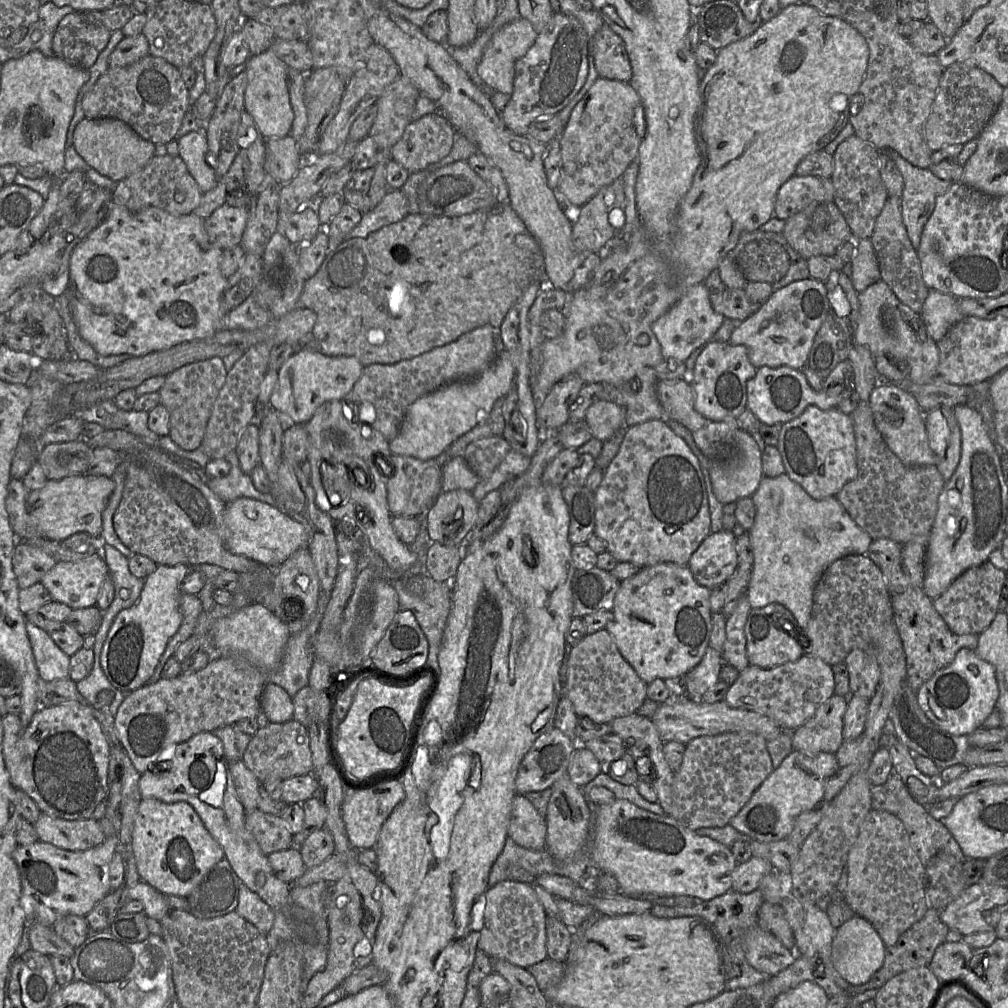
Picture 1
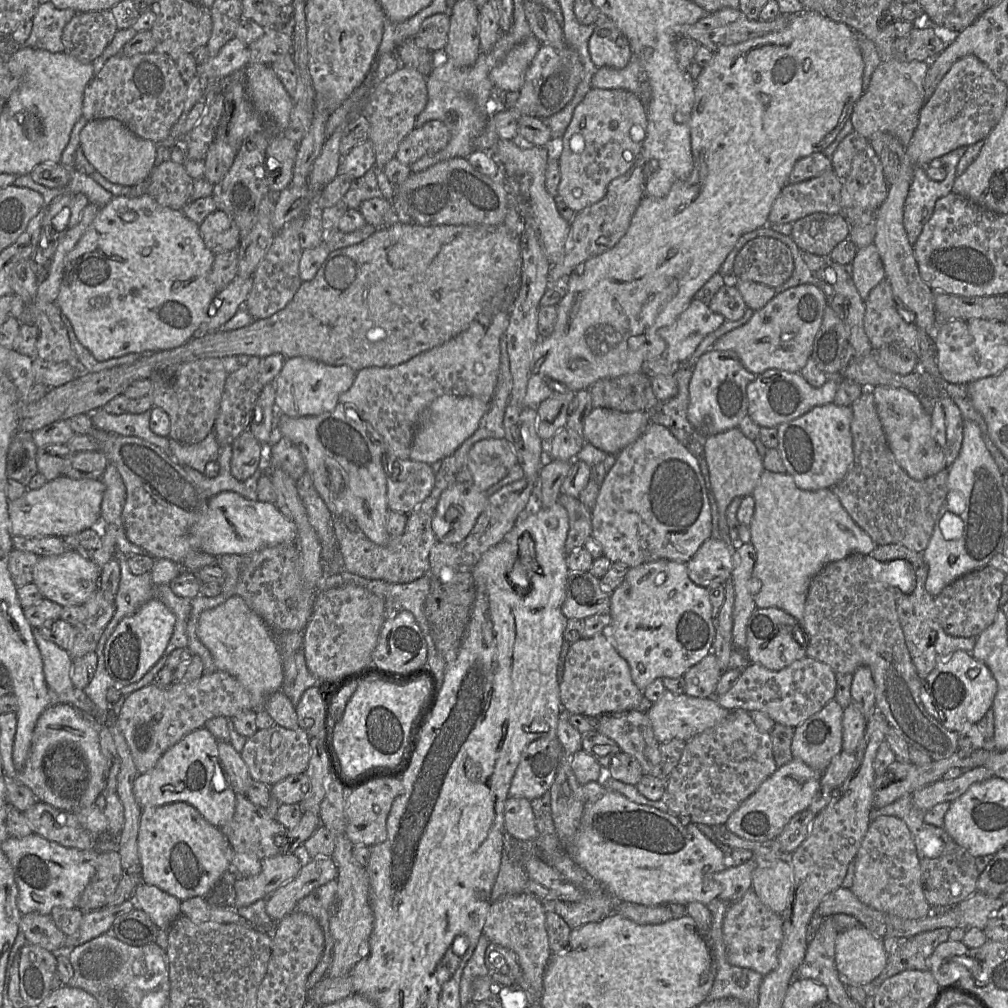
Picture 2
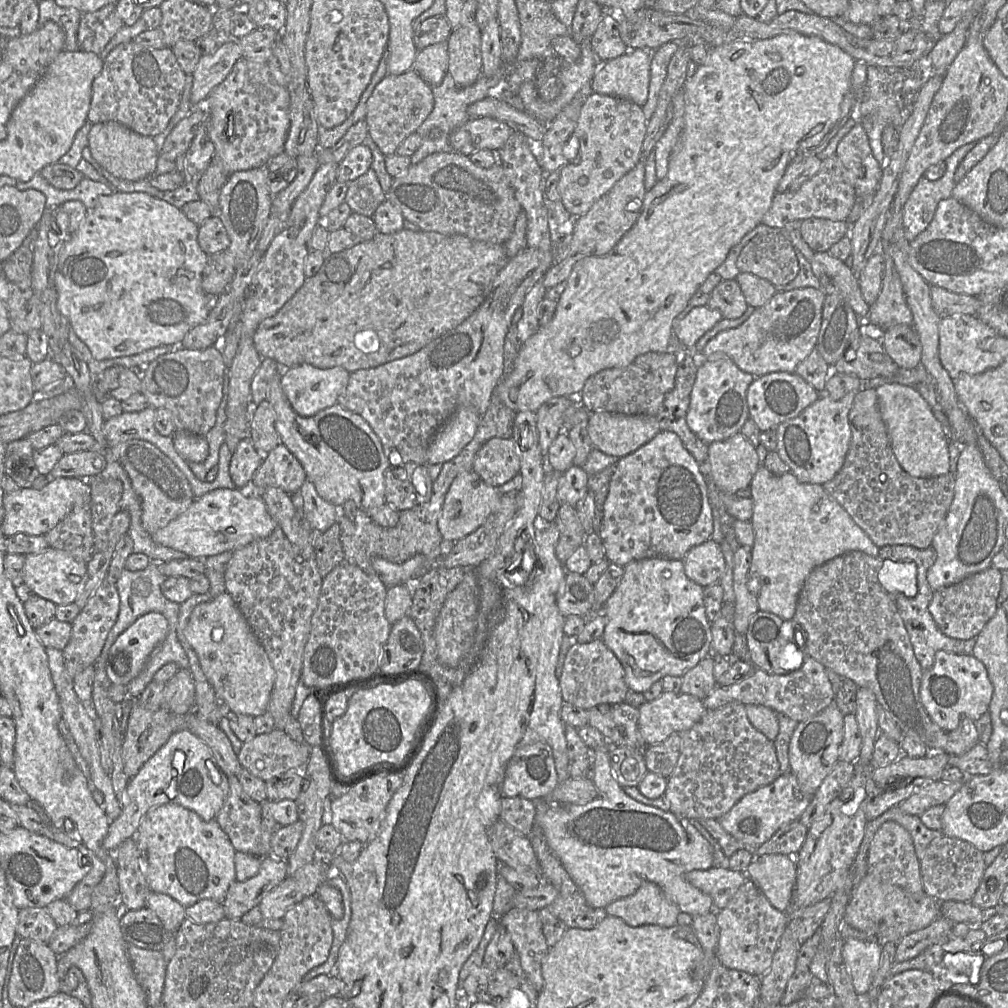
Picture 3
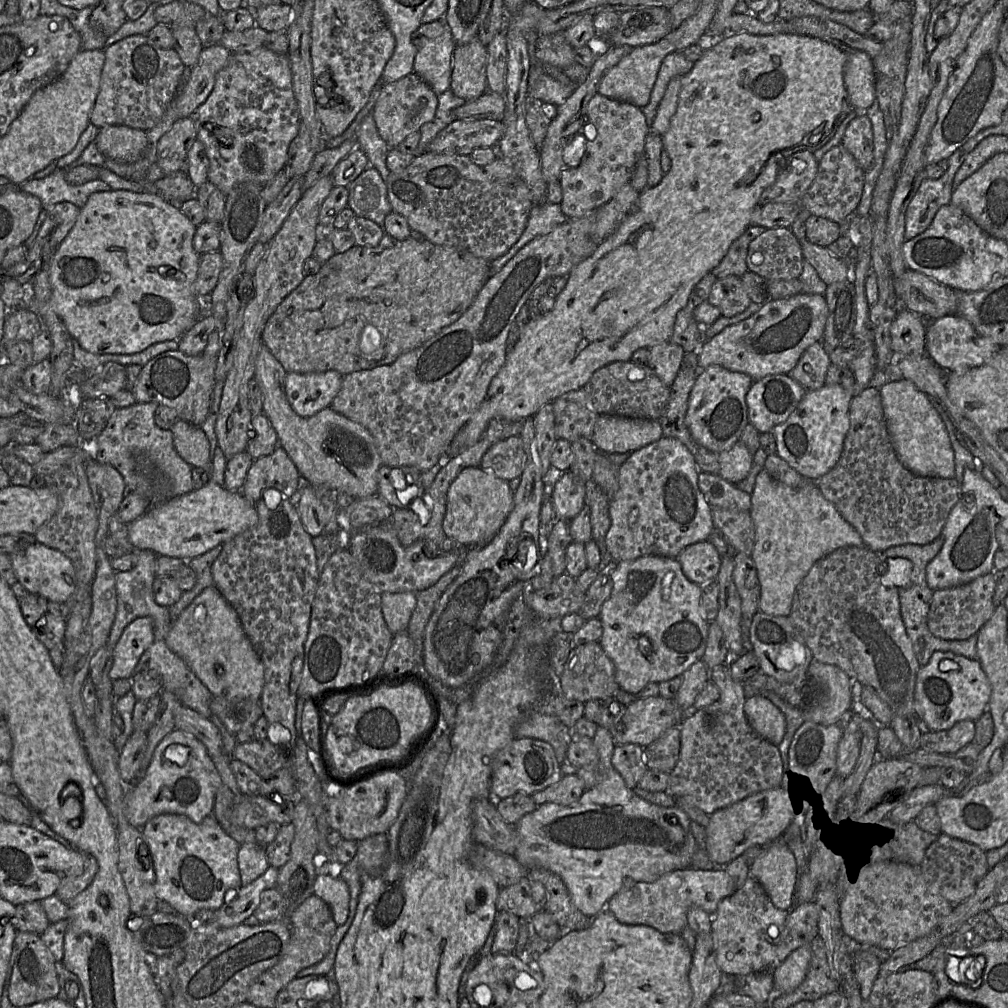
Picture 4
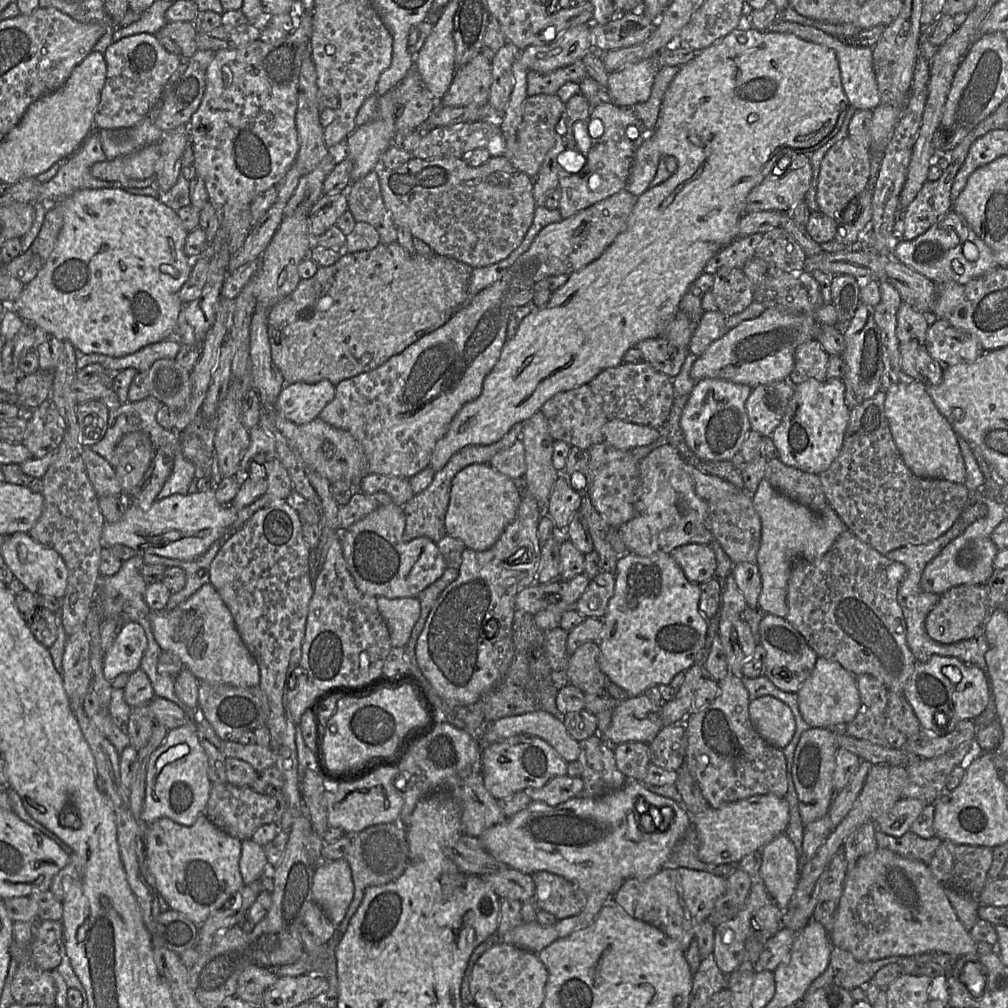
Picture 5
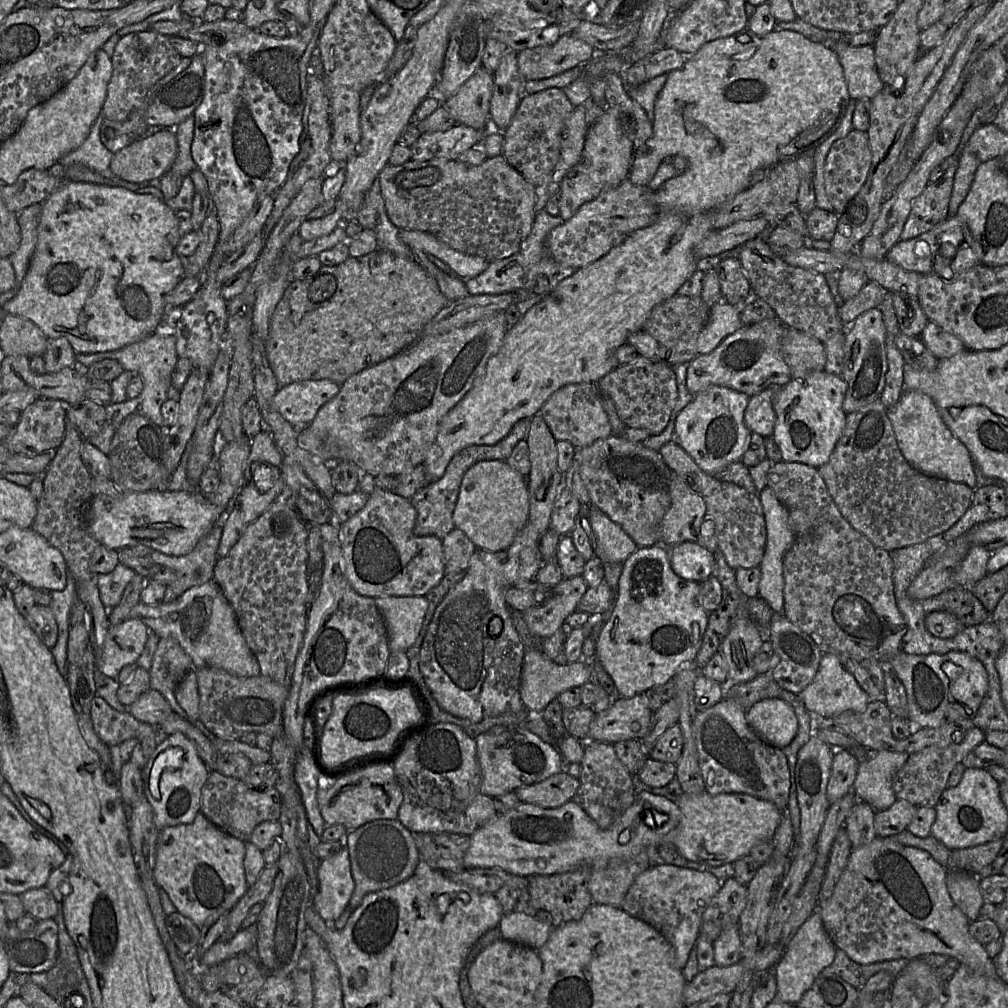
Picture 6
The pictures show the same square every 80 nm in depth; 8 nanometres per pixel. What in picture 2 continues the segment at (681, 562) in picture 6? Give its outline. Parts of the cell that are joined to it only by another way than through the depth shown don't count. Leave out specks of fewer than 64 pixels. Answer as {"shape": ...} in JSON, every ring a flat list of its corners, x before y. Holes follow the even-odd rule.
{"shape":[[710,537,686,563,688,577,707,589,725,584,731,579,733,549,722,539]]}

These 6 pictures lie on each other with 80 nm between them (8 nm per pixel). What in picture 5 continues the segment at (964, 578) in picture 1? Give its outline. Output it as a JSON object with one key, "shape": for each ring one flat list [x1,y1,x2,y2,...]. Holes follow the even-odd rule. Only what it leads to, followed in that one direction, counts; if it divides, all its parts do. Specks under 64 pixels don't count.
{"shape":[[985,584,959,585,940,594,939,601,926,617,926,631,933,640,943,644,967,640,982,630,989,613,988,591]]}

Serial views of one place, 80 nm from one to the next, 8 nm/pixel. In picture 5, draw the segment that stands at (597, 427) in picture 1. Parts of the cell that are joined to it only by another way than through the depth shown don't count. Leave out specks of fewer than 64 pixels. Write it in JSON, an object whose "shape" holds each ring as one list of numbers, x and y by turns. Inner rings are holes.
{"shape":[[608,419,603,427,604,442,619,450,653,443,660,436,660,429,619,419]]}

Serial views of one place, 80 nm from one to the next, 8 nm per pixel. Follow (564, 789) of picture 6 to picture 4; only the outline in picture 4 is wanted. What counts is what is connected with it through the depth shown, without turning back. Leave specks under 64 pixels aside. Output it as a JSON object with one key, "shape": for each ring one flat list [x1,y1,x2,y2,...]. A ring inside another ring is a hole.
{"shape":[[576,774,563,775,561,779,531,795,535,804,555,803,571,805,576,803,586,790,585,782]]}

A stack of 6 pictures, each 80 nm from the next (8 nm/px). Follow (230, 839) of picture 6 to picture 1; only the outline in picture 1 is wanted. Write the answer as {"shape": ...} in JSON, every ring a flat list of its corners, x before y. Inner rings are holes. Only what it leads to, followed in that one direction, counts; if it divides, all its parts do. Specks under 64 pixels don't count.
{"shape":[[142,798,134,823,132,847,141,880,162,894,180,897,188,897,208,871,225,857,222,847,185,801,165,803]]}

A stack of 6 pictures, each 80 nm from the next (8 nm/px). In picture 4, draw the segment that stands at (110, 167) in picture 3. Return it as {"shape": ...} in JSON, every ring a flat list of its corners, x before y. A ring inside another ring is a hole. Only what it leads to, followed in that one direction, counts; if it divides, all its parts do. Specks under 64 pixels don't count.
{"shape":[[106,125,99,128,95,143,106,158,133,163,144,155,149,141,143,130,126,125]]}

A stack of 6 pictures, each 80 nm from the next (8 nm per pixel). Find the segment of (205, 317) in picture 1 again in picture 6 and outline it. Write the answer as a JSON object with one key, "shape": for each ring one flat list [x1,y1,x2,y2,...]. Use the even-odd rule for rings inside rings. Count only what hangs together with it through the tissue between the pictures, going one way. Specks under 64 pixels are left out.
{"shape":[[60,182,57,189,42,203,38,224,38,235,25,277,16,295,2,306,4,313,30,320,47,338,64,338,76,353,92,354,119,350,144,340,154,334,166,314,165,297,184,278,184,259,177,253,177,246,183,235,175,211,153,195,137,194,120,186,109,186,88,182]]}

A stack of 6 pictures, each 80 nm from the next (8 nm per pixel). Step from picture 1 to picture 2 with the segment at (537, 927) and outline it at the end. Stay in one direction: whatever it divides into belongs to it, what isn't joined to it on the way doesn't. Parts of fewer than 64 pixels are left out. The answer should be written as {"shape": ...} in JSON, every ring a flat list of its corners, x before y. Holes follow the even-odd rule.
{"shape":[[522,892,509,895,491,903,482,934,490,941,511,949,517,956,523,977,533,995,541,998,543,975,552,952,546,931,546,908,534,896]]}

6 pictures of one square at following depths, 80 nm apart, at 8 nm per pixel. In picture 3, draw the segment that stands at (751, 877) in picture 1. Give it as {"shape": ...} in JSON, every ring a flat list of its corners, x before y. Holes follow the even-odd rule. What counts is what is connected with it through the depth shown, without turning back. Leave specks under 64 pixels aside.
{"shape":[[712,867,707,870,689,871,685,874,685,879,711,897,713,908,718,913,746,881,747,875,728,867]]}

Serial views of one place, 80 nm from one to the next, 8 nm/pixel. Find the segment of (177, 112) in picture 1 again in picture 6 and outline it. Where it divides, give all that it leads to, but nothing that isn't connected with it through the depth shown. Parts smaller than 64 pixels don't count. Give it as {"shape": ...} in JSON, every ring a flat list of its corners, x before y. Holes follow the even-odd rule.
{"shape":[[153,30,133,32,122,37,111,57,113,72,102,107,104,119,123,121,138,107,147,107,147,95,156,83,173,70,182,56,171,45,170,36]]}

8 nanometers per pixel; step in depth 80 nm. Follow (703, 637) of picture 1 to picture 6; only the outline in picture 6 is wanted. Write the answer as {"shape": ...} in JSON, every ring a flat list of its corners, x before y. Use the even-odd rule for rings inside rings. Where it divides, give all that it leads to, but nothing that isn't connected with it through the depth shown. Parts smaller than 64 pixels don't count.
{"shape":[[663,545,652,547,638,547,623,563,622,572,618,581,618,587,611,612,605,614,605,621,596,634,595,655,597,661,602,665,605,671,613,679,617,688,619,697,631,698,637,694,644,694,648,689,655,686,663,685,670,681,682,666,695,662,696,656,702,645,703,635,708,624,708,613,700,604,700,587,699,582,685,580,679,577,671,567,669,551]]}

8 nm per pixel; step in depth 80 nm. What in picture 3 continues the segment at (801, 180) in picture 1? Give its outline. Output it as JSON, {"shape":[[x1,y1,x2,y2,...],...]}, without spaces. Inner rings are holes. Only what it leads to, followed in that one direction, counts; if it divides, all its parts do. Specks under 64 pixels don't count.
{"shape":[[834,153,822,161,821,168,810,180,794,192,776,193,771,207,762,218,762,223,770,227,784,228,788,222,812,217,832,221,846,221,856,202,856,194,848,179,848,171]]}

